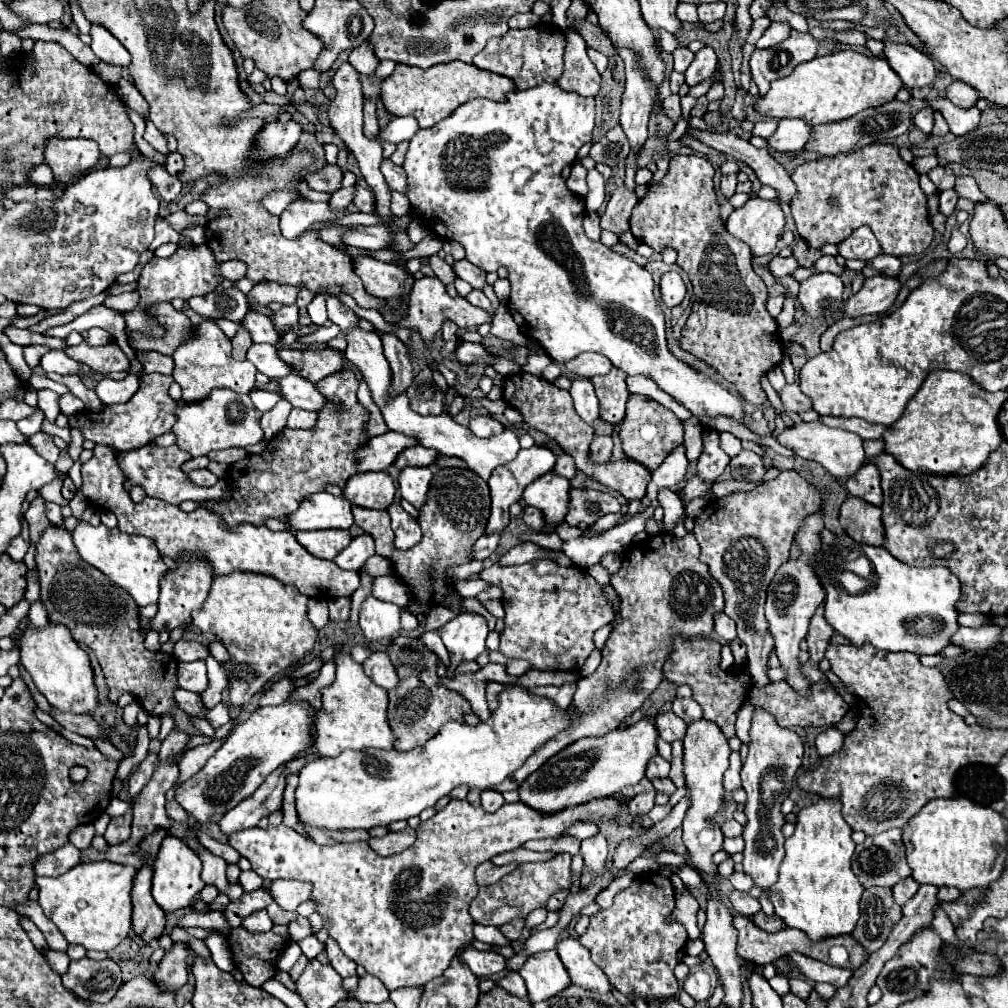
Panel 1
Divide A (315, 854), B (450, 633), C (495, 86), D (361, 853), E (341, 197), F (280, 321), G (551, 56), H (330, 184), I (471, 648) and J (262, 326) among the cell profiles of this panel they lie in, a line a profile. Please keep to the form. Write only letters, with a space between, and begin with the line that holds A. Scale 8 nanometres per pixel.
A D
B I
C
E
F
G
H
J

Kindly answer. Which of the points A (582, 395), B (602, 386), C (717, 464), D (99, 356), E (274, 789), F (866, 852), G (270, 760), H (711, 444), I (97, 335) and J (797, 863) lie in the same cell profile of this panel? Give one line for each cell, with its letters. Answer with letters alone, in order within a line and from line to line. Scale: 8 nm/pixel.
A
B
C H
D
E
F
G
I
J

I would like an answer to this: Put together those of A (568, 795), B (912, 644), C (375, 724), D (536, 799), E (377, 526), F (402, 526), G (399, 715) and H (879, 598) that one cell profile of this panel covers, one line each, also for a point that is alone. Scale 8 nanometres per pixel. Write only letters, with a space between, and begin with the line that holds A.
A D
B H
C
E
F
G

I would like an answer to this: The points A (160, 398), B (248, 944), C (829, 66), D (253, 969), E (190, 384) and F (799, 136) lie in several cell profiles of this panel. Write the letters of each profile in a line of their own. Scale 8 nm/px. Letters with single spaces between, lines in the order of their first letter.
A
B D
C
E
F

